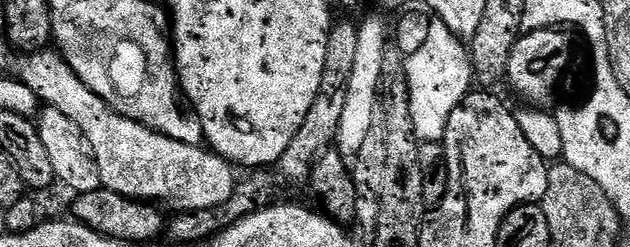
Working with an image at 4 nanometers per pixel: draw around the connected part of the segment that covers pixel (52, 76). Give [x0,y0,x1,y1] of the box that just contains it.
[18,50,238,212]

